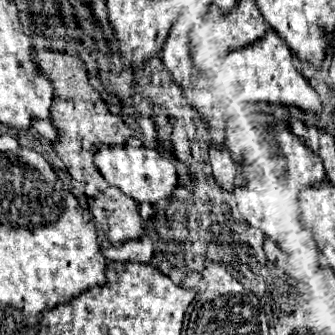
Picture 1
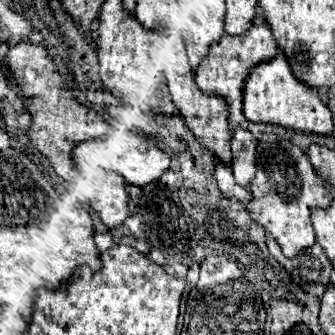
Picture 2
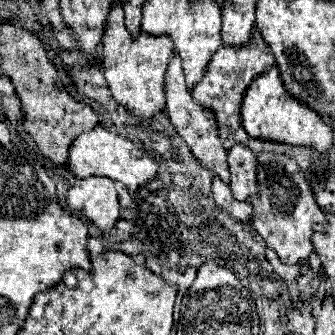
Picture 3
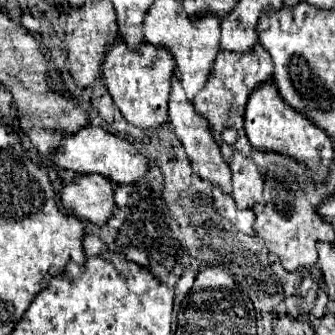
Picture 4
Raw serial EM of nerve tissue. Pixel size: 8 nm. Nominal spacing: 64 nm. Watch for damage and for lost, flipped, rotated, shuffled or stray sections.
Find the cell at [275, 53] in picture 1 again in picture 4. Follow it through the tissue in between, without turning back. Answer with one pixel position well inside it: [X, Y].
[269, 123]

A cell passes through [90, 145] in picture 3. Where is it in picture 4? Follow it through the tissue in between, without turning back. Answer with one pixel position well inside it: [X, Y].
[92, 151]

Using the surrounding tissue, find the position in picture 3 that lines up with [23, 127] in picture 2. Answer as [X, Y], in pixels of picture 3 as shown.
[27, 122]

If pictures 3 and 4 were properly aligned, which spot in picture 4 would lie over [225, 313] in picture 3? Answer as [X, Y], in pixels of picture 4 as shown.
[225, 313]

